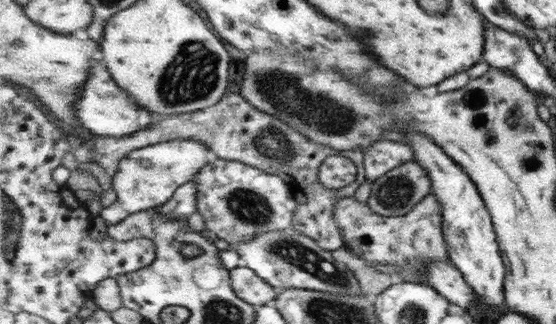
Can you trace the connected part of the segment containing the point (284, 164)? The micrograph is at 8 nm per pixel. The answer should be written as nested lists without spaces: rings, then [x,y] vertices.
[[[240,93],[227,94],[218,104],[192,114],[182,113],[174,118],[158,119],[150,128],[131,134],[129,137],[96,135],[94,146],[90,150],[90,159],[113,176],[128,154],[160,142],[182,139],[197,139],[198,142],[204,142],[219,159],[237,161],[258,167],[268,174],[281,176],[286,184],[289,184],[294,198],[300,201],[293,228],[309,235],[326,250],[338,250],[345,246],[344,233],[335,219],[335,204],[340,196],[337,188],[326,188],[320,182],[320,167],[330,156],[343,156],[352,160],[358,171],[356,182],[350,184],[350,196],[352,196],[367,180],[364,152],[354,150],[337,152],[327,144],[314,142],[281,118],[262,112]]]

